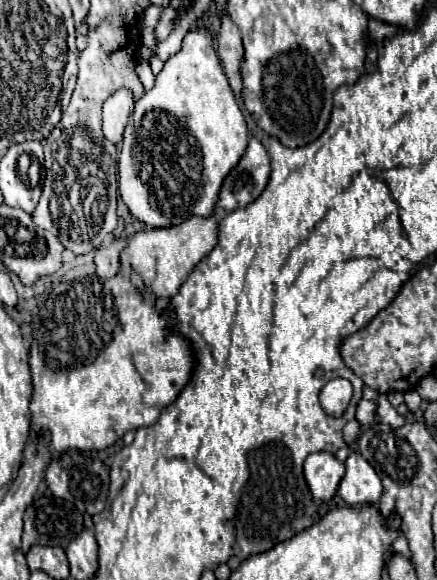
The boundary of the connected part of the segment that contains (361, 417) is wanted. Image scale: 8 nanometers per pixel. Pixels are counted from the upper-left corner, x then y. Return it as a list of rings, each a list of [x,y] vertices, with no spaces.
[[[360,400],[358,402],[358,410],[356,410],[356,420],[360,422],[360,424],[370,424],[372,420],[376,418],[376,402],[372,402],[372,400]]]

